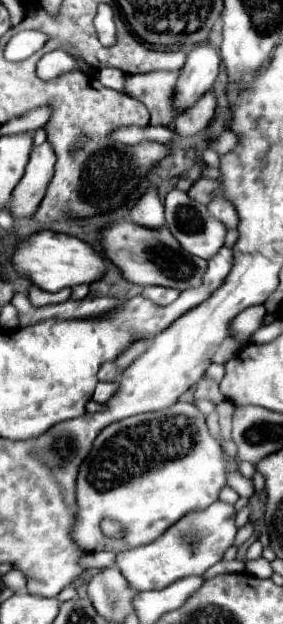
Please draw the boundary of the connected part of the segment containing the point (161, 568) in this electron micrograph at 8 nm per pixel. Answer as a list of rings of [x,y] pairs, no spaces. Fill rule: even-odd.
[[[215,502],[199,514],[187,514],[175,526],[147,546],[125,550],[117,554],[117,566],[135,590],[161,590],[185,576],[201,576],[207,568],[217,564],[225,550],[235,540],[235,508],[225,502]]]

